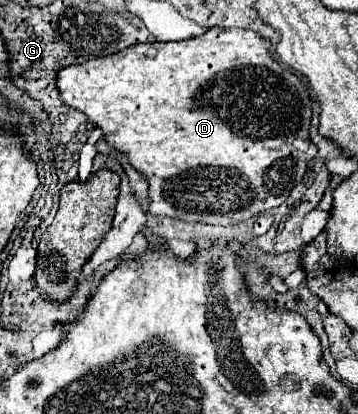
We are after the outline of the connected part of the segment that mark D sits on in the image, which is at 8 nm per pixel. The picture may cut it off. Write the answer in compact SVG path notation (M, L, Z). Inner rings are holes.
M209 27L203 35L173 41L173 43L137 43L135 47L127 47L123 51L117 51L115 55L105 55L99 59L89 59L87 63L69 65L57 71L57 89L59 97L67 107L73 107L89 119L91 125L103 131L103 137L107 145L119 153L125 153L129 159L129 165L141 173L149 183L149 213L151 215L163 215L179 221L199 221L209 225L235 225L241 221L247 221L251 217L261 215L263 211L279 207L289 191L301 183L301 177L305 175L307 161L315 157L317 149L309 139L309 121L311 121L311 105L309 89L307 85L287 67L273 61L269 55L269 43L259 37L255 31L247 29L221 29L221 27Z

